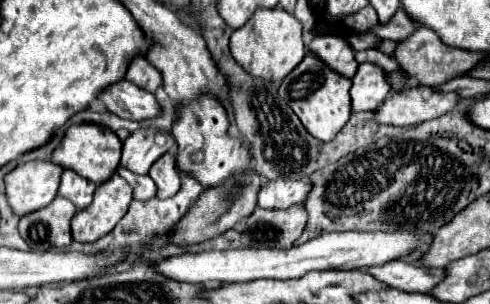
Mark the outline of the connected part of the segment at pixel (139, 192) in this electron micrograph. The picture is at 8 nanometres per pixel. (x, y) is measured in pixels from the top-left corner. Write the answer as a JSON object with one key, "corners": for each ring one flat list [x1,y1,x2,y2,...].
{"corners":[[118,168,118,174,132,186,134,190,134,198,136,200,150,200,156,196,156,184,152,182,150,176,140,176,134,172,128,172,126,168]]}

